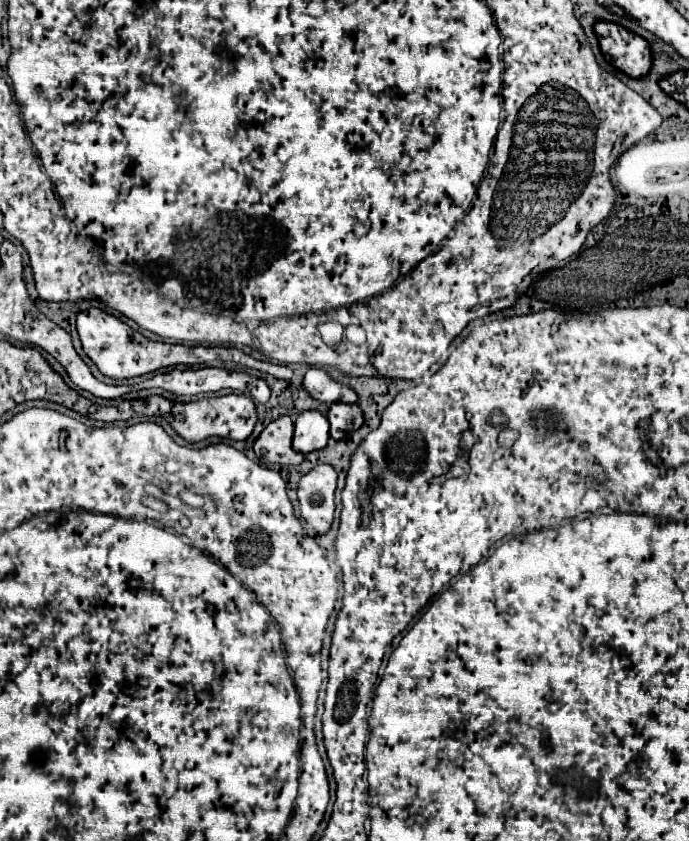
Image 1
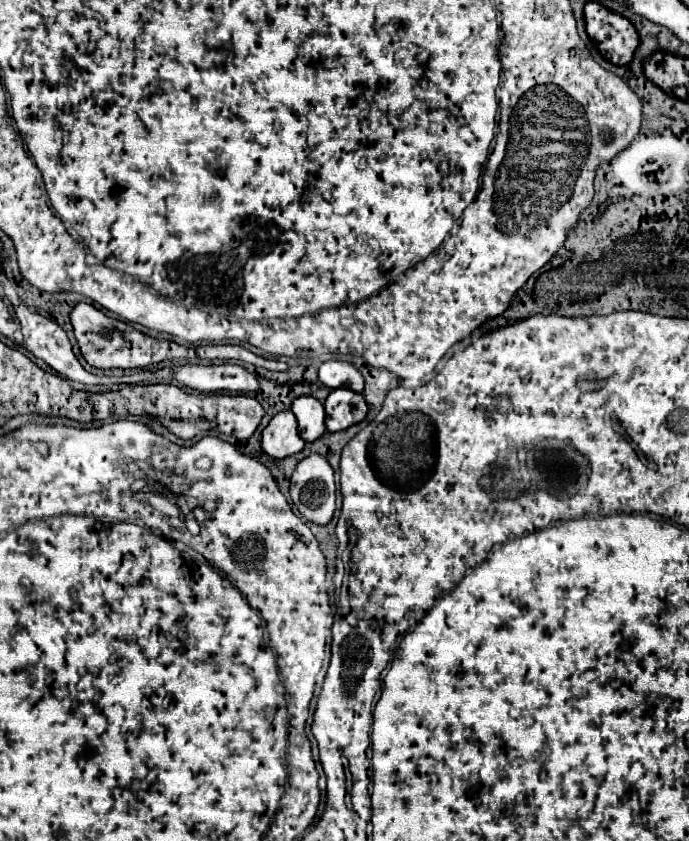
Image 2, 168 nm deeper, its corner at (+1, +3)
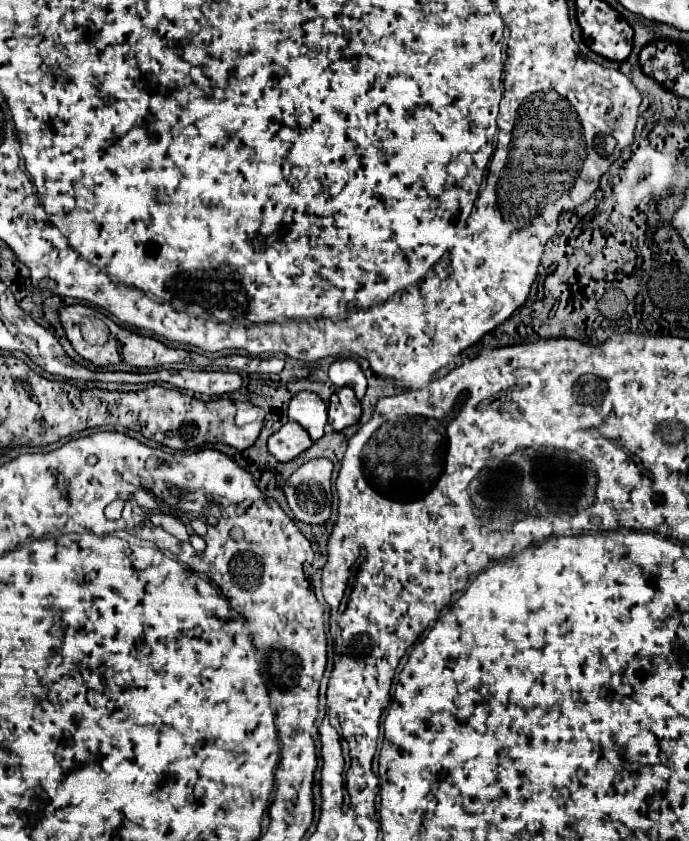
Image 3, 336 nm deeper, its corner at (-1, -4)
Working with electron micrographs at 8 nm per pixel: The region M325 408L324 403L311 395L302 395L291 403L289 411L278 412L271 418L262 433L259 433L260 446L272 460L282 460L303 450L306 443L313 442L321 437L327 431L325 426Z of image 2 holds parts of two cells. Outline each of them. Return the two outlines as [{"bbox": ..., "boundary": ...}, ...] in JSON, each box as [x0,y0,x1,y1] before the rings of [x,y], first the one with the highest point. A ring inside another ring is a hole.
[{"bbox":[291,395,327,443],"boundary":[[[302,395],[291,403],[291,412],[298,421],[298,430],[305,443],[313,442],[327,431],[324,403],[311,395]]]},{"bbox":[259,411,306,460],"boundary":[[[289,411],[278,412],[271,418],[262,433],[259,433],[260,446],[272,460],[282,460],[297,454],[306,446],[298,430],[297,418]]]}]

